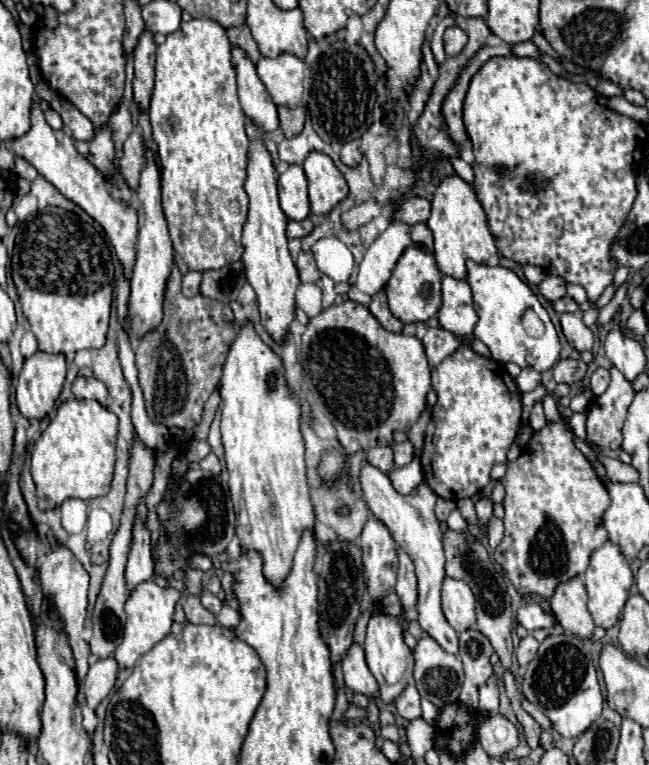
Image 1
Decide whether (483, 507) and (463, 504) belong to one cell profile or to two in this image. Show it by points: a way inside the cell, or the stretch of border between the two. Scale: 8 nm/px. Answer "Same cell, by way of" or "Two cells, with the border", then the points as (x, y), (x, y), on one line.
Two cells, with the border (475, 504), (474, 509), (480, 526)

